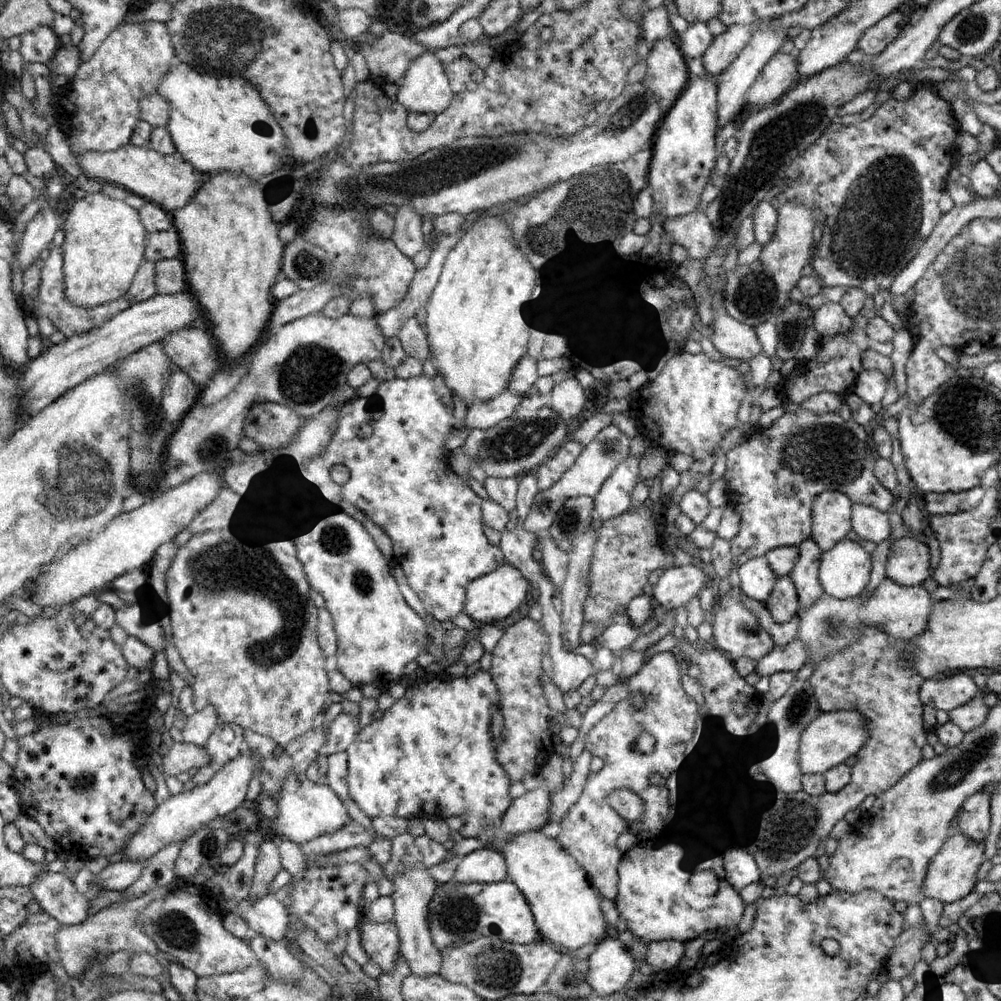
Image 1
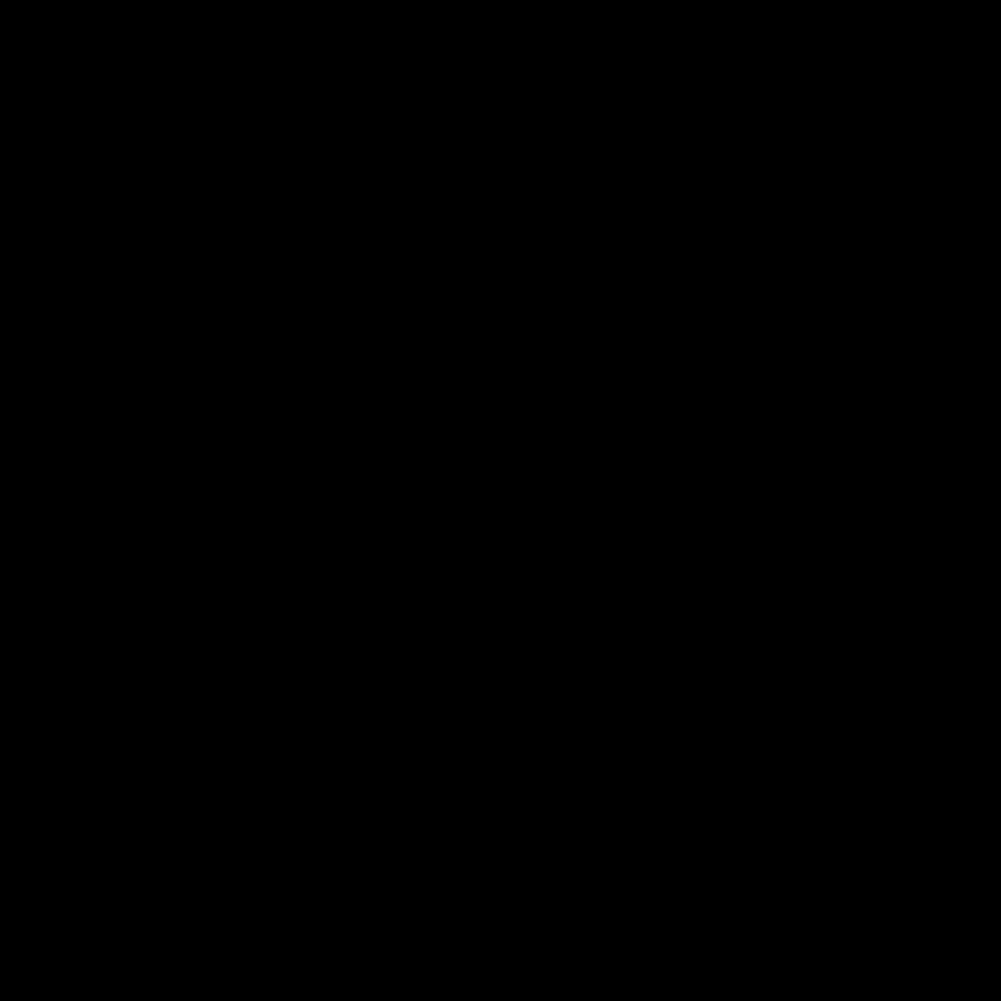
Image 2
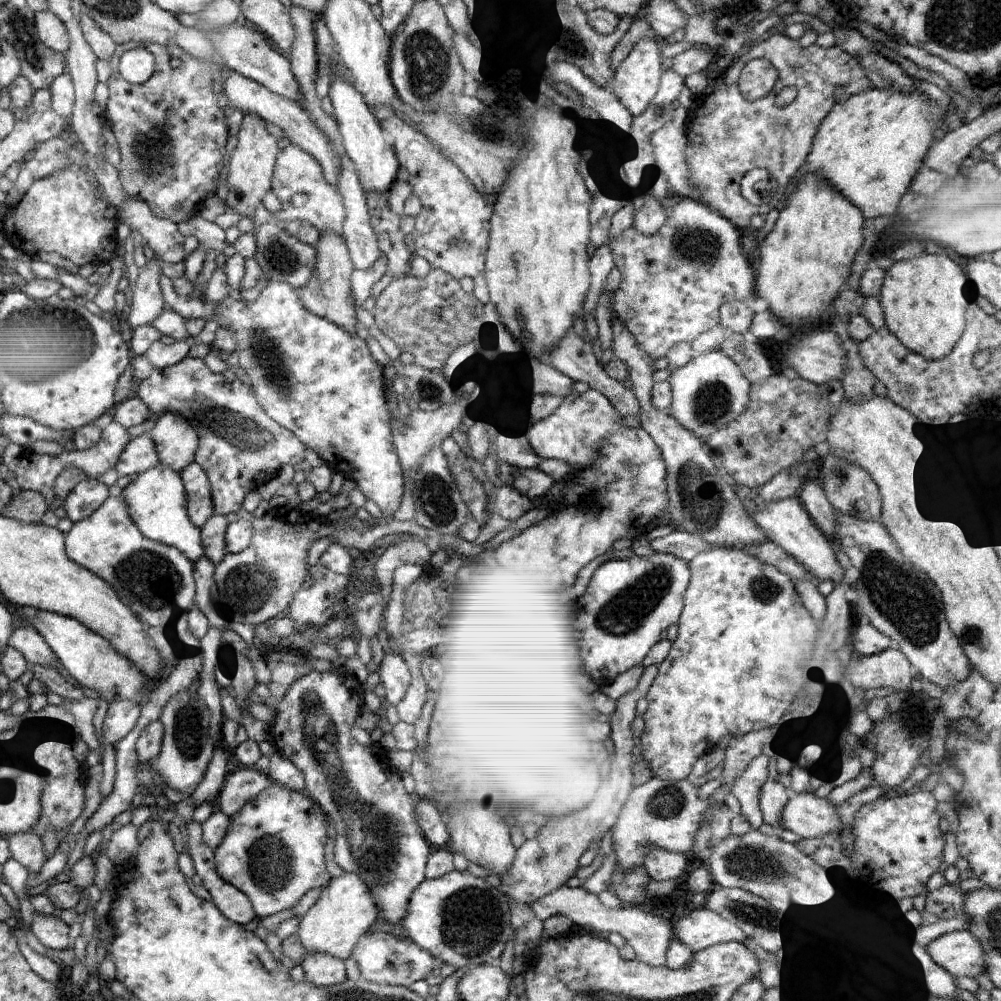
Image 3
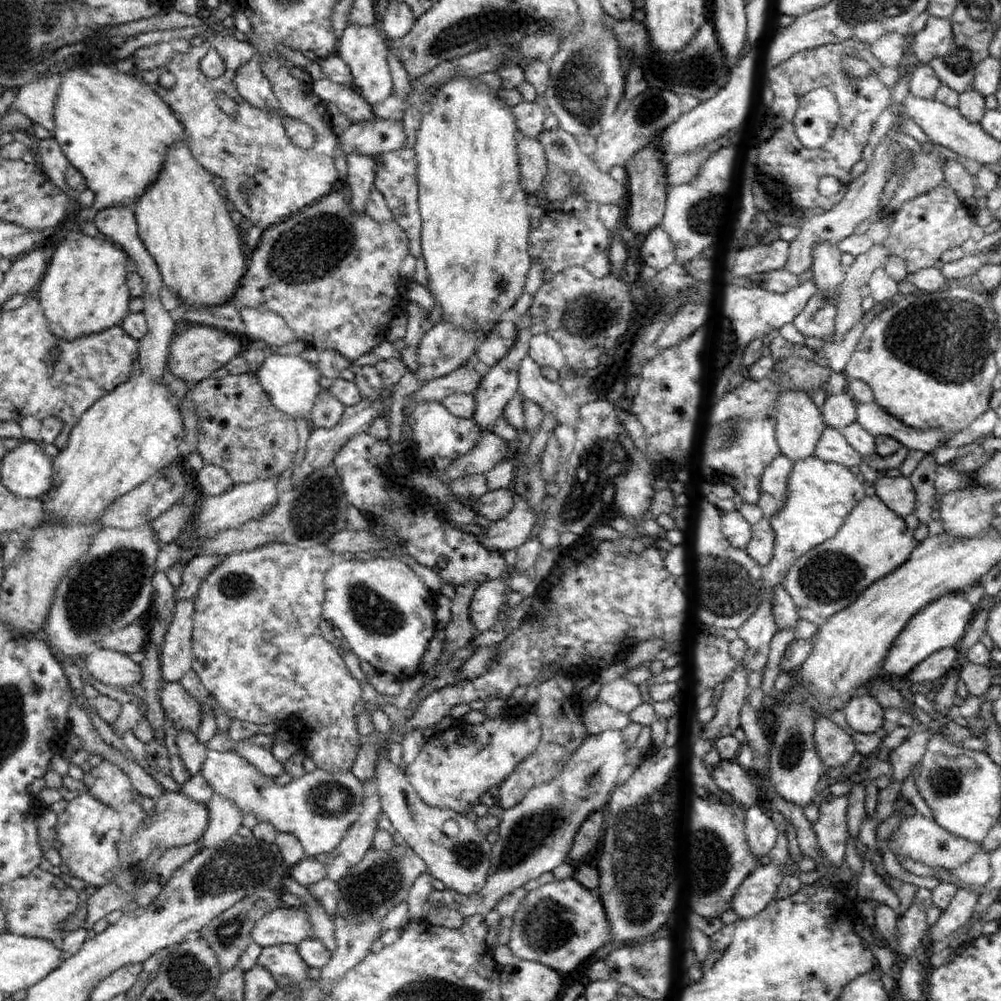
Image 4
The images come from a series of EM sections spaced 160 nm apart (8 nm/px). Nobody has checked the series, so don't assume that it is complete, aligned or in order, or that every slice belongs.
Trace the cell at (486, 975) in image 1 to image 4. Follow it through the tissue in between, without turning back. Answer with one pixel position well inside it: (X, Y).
(651, 968)

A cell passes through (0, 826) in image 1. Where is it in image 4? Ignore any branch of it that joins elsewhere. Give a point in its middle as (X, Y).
(11, 963)

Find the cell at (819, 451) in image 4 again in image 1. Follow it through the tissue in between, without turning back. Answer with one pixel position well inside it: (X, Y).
(870, 525)

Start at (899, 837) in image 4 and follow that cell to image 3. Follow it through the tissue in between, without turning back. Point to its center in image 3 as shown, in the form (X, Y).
(28, 849)

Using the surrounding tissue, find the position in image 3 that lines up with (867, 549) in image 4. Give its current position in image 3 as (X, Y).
(114, 551)

